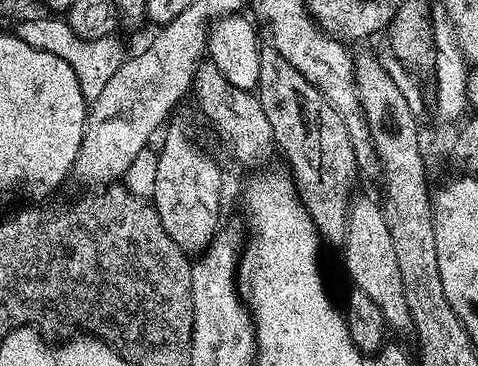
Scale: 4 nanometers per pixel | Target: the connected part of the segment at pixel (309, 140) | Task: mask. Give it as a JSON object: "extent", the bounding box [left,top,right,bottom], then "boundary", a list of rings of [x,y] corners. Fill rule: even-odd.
{"extent":[258,44,358,248],"boundary":[[[271,44],[260,51],[258,97],[262,111],[270,120],[275,145],[284,149],[287,169],[296,184],[310,220],[314,220],[321,239],[336,248],[343,247],[348,227],[348,207],[354,201],[352,181],[358,175],[354,144],[342,116],[324,99],[322,92],[298,72]]]}

